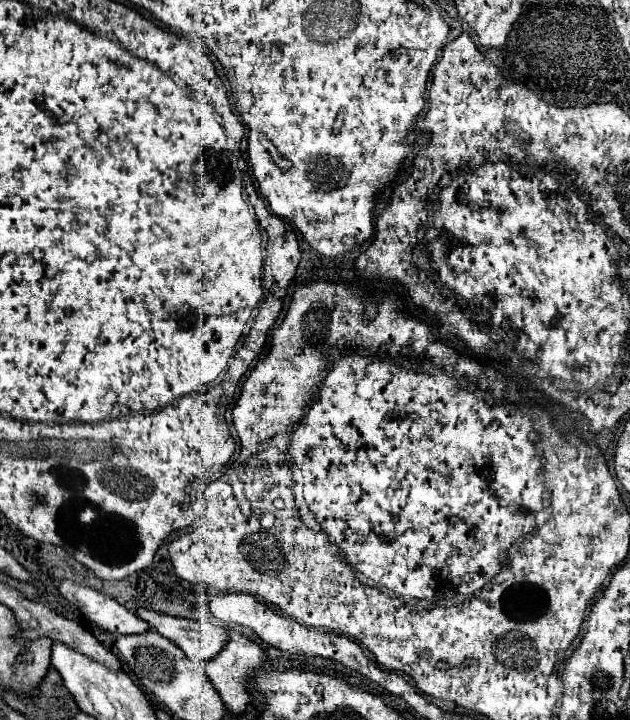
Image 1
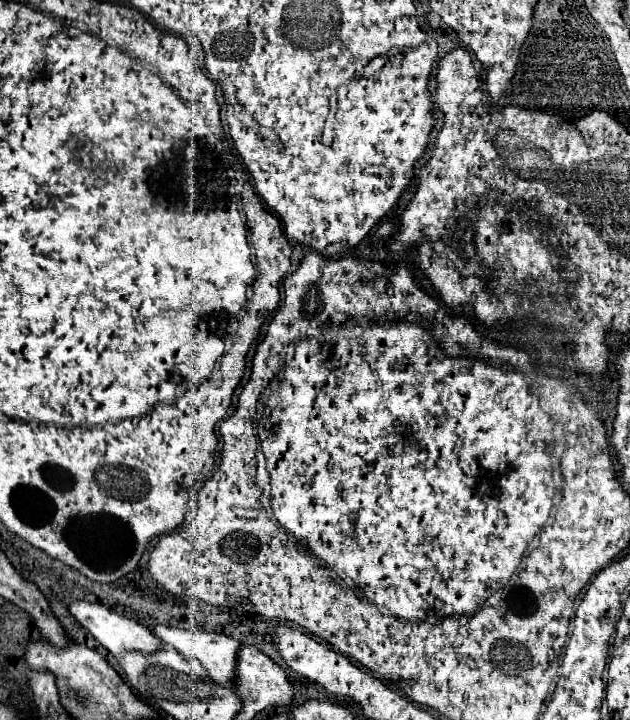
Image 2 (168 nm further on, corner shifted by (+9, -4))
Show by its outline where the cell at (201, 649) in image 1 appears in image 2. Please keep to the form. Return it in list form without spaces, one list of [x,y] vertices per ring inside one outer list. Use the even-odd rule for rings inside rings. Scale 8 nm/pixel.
[[[155,624],[151,630],[161,640],[161,644],[175,648],[187,660],[199,660],[213,682],[229,688],[229,680],[233,680],[233,660],[235,660],[235,654],[237,654],[237,644],[241,644],[239,640],[235,640],[231,636],[225,636],[225,634],[219,634],[219,632],[205,632],[205,630],[193,630],[193,628],[177,628],[177,626],[161,626],[161,624]]]

